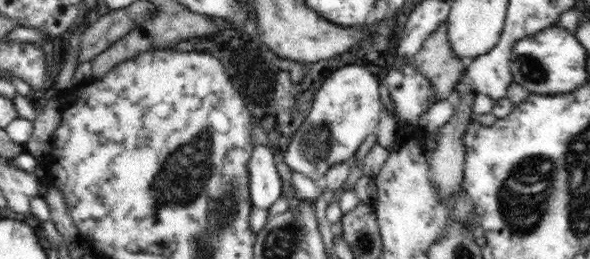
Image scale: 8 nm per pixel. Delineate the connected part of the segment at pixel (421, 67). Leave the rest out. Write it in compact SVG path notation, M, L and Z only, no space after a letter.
M446 20L429 34L414 57L413 66L432 83L434 102L451 96L467 64L465 60L457 58L450 47Z

